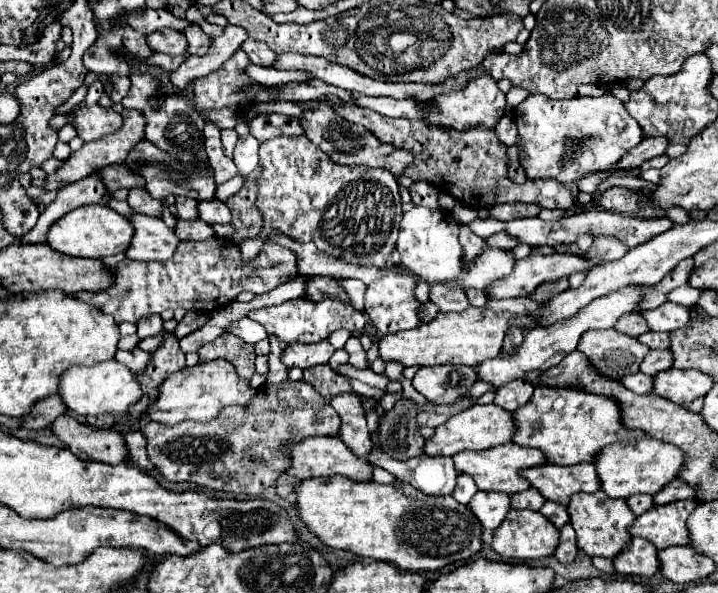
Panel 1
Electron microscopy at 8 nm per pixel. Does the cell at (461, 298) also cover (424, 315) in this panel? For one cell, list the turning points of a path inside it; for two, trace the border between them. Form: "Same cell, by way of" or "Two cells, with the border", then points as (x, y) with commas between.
Two cells, with the border (429, 300), (432, 301), (440, 309), (440, 312)

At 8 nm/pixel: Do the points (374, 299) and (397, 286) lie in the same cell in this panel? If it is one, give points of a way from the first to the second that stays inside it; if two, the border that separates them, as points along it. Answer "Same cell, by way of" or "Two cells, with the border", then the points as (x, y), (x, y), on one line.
Same cell, by way of (390, 299)

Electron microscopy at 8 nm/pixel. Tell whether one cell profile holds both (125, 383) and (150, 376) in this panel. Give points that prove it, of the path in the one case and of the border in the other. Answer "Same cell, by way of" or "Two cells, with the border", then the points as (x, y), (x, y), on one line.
Two cells, with the border (127, 414), (129, 407), (137, 404), (142, 395), (142, 389), (135, 379), (135, 374)

